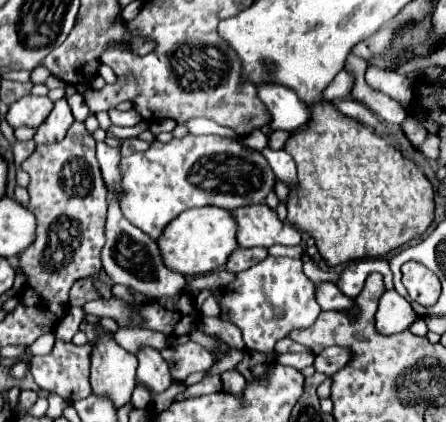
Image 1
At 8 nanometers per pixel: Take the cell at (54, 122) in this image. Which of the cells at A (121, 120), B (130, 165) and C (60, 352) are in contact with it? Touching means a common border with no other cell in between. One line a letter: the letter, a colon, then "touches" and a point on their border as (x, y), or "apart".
A: apart
B: apart
C: apart

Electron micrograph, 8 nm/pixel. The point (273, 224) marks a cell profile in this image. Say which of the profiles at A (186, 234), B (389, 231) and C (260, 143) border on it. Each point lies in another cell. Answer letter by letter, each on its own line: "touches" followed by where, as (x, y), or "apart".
A: touches (236, 227)
B: touches (294, 226)
C: apart

